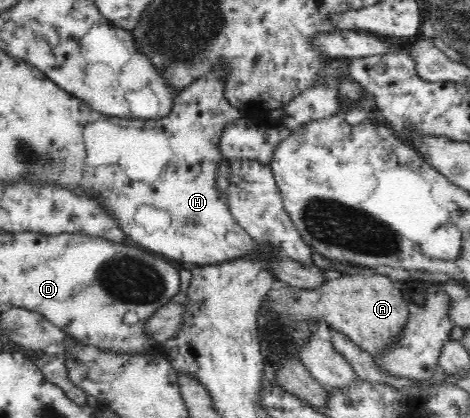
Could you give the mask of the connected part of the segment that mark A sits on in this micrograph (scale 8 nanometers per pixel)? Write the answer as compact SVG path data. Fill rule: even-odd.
M349 263L349 266L353 266L353 269L341 272L339 278L325 279L323 284L315 288L298 288L275 281L263 304L269 304L277 314L285 314L300 322L317 323L323 320L330 328L371 353L373 358L378 358L387 347L397 346L399 336L409 320L409 310L398 282L370 268L359 269L355 263Z

